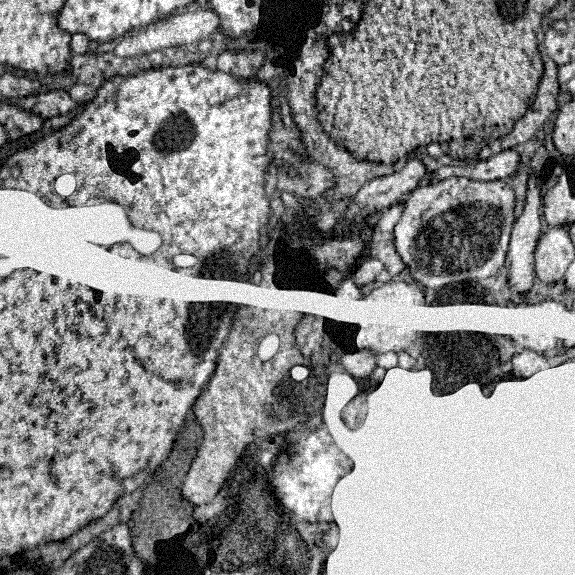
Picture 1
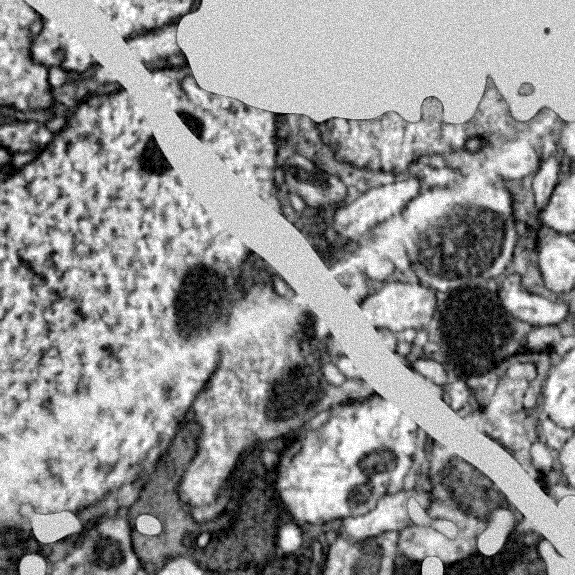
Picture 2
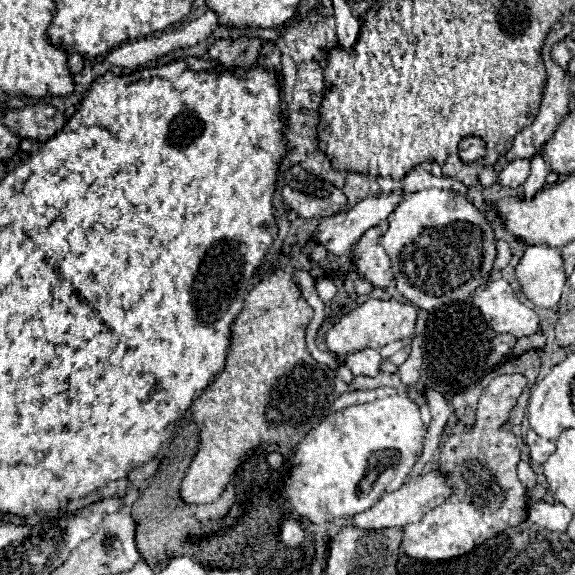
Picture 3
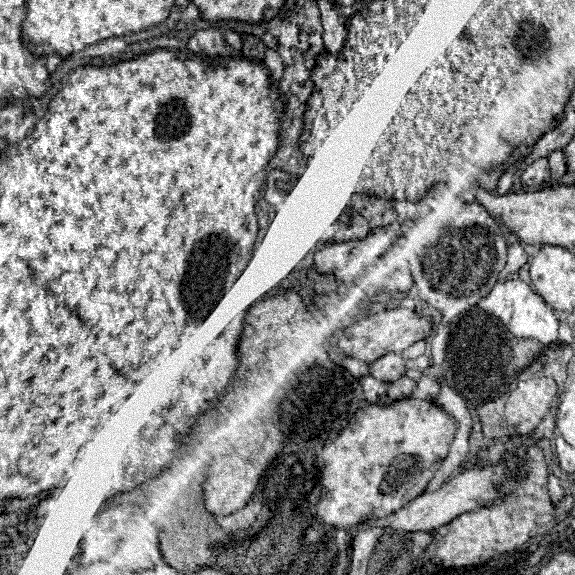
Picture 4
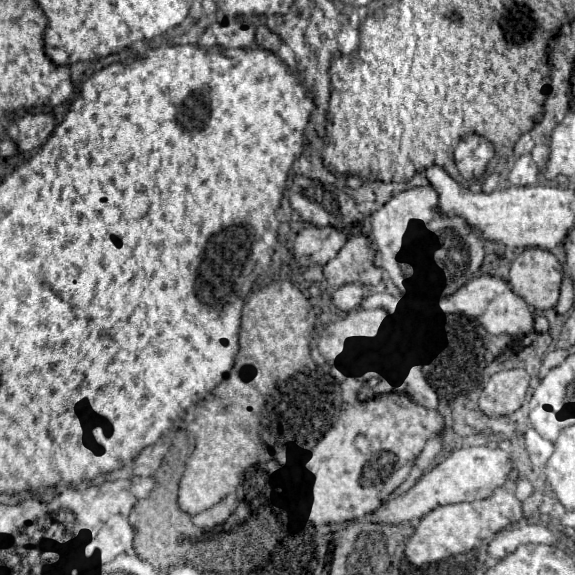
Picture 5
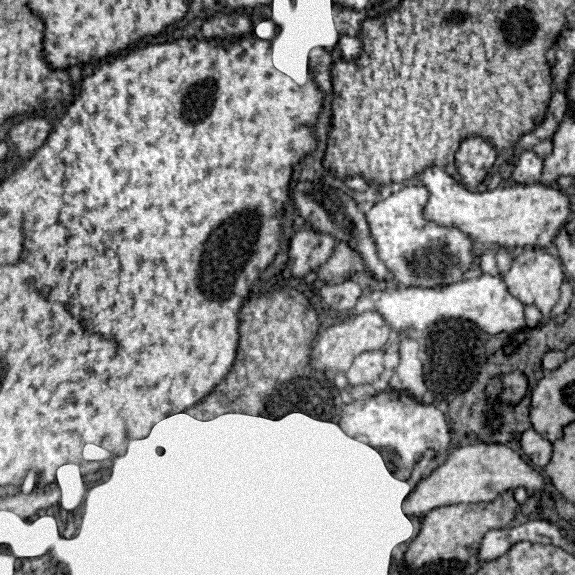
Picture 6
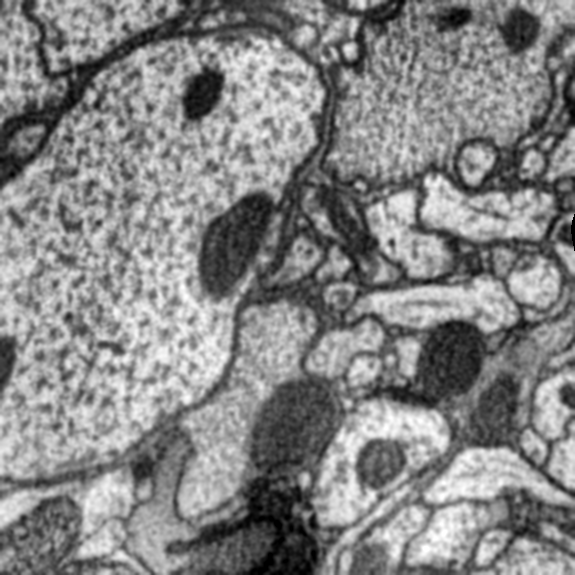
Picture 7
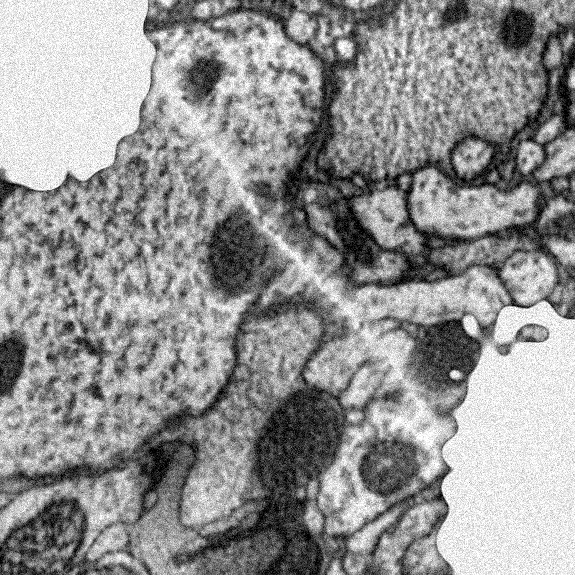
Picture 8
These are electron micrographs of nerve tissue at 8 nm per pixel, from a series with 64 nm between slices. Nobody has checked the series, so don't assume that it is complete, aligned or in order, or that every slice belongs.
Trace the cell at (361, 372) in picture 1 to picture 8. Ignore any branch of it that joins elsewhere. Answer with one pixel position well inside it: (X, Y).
(361, 394)

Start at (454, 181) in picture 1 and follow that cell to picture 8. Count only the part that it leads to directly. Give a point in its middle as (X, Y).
(384, 214)

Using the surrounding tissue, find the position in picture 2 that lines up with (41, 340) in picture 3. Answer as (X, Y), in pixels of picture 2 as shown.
(25, 354)

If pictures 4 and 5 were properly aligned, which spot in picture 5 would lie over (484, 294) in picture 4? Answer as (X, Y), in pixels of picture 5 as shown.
(463, 291)

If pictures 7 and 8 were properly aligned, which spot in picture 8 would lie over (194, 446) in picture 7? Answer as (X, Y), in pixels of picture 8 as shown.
(200, 452)

